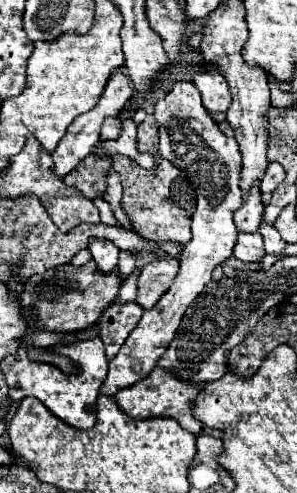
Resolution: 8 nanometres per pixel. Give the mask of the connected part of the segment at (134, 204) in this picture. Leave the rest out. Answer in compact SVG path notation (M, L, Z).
M152 115L144 119L142 125L138 125L138 149L150 153L156 159L156 169L148 171L136 165L126 155L114 157L114 171L122 179L122 207L126 215L130 217L134 231L138 231L142 237L150 241L172 241L178 245L186 245L190 241L190 217L196 209L196 195L188 179L180 169L176 169L172 163L164 163L158 157L158 125Z

